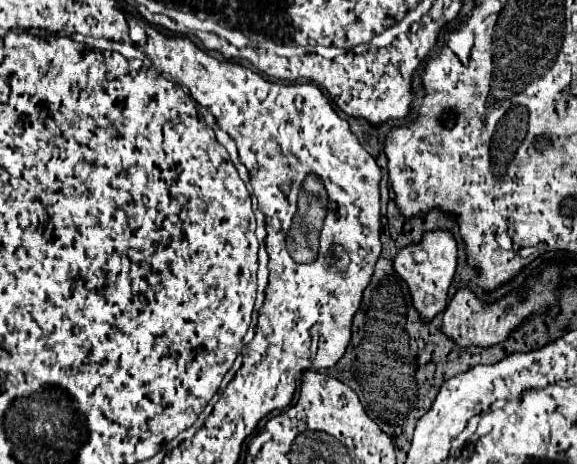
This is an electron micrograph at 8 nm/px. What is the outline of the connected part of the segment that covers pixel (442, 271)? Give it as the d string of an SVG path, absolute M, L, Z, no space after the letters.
M448 231L426 233L418 245L408 245L394 259L394 273L406 283L414 309L424 323L430 323L448 305L448 287L456 271L456 241Z

